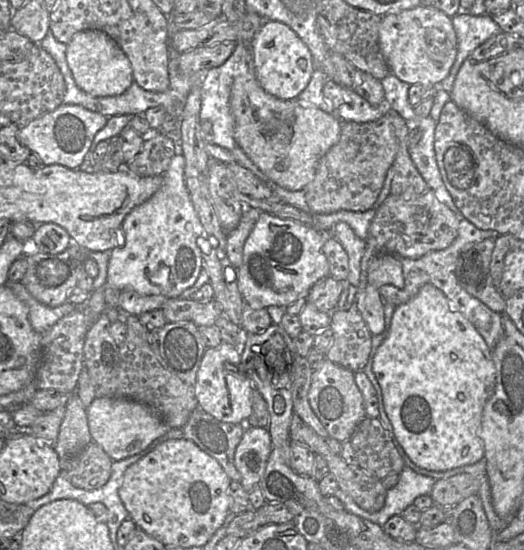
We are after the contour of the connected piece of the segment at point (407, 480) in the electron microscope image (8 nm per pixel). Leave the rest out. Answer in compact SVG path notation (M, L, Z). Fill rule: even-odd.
M405 465L399 474L397 484L387 490L383 508L377 512L368 512L360 508L340 488L336 490L335 496L341 501L344 510L347 512L372 521L382 527L389 518L394 515L401 515L408 506L413 505L417 497L430 495L435 481L431 477L416 473Z

